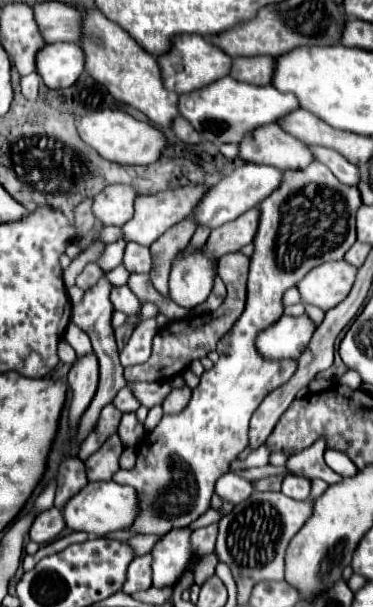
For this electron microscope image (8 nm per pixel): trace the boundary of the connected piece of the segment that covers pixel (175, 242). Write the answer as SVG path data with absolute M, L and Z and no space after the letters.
M191 216L183 222L179 222L177 226L171 226L153 246L151 246L151 256L153 256L153 268L151 268L151 282L155 286L155 290L159 290L159 294L163 298L169 300L169 272L171 272L171 262L177 256L177 252L181 252L187 242L191 240L193 232L195 232L195 224L191 224Z

